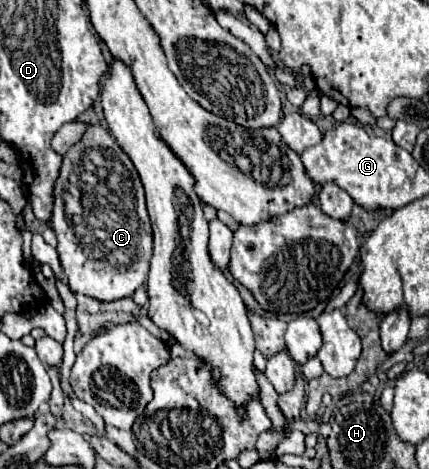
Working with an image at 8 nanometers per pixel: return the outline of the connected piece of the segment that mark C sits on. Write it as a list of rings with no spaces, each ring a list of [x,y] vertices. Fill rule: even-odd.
[[[91,124],[87,134],[63,156],[63,166],[59,178],[55,182],[53,192],[53,214],[51,214],[51,228],[57,234],[57,252],[63,266],[63,272],[69,280],[69,290],[73,294],[85,294],[97,300],[119,300],[131,296],[149,274],[149,260],[153,254],[153,234],[146,207],[146,198],[139,174],[129,156],[123,152],[115,138],[105,130],[101,124]],[[83,146],[103,146],[103,150],[113,150],[115,157],[115,204],[105,206],[105,212],[91,210],[89,204],[83,206],[83,216],[73,218],[63,210],[63,190],[67,188],[67,178],[71,170],[75,170],[75,162],[79,162],[79,154],[83,154]],[[121,182],[121,186],[119,186]]]

